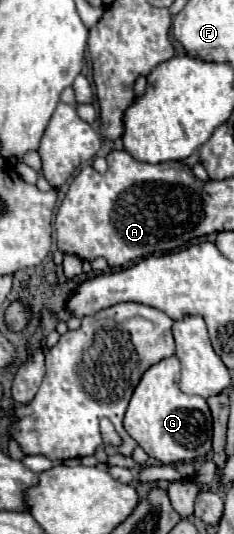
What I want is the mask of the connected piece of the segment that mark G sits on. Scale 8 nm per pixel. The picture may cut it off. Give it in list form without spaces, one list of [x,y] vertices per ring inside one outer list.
[[[167,357],[143,373],[125,413],[127,433],[145,449],[149,457],[161,463],[181,463],[205,457],[211,451],[211,411],[203,397],[187,395],[175,383],[179,381],[177,357]]]

